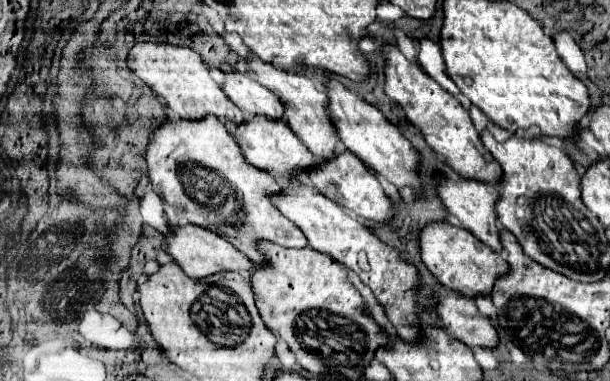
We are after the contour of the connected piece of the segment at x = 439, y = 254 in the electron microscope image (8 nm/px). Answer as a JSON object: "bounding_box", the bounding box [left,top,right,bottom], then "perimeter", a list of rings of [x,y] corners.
{"bounding_box":[419,221,509,297],"perimeter":[[[433,221],[425,225],[419,231],[419,247],[421,247],[421,261],[439,279],[439,283],[467,297],[489,295],[495,279],[509,269],[501,253],[483,245],[467,229],[455,227],[445,221]]]}

